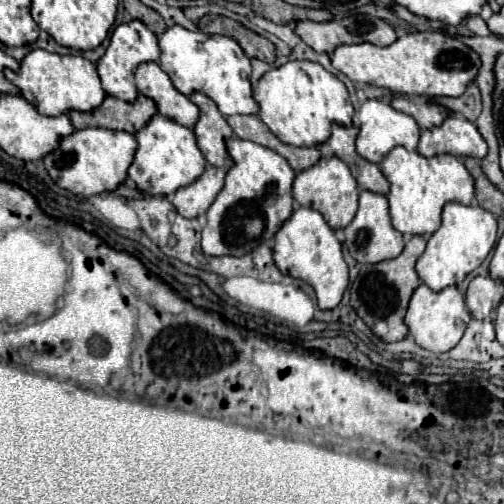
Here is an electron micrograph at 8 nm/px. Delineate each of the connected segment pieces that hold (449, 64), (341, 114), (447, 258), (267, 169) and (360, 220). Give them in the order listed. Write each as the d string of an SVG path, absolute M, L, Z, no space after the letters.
M441 32L405 34L389 46L339 46L333 52L331 62L339 72L357 84L381 86L407 96L461 96L467 84L475 80L477 68L481 66L471 48Z
M291 60L265 72L253 90L253 98L261 108L259 118L281 142L291 146L323 144L331 136L331 124L349 126L355 112L345 84L309 60Z
M449 202L443 208L443 224L427 242L425 252L417 260L417 274L423 284L433 292L439 292L451 284L459 284L465 276L481 266L487 254L493 250L497 240L497 220L489 210L481 206L463 206L459 202Z
M229 138L227 150L235 164L227 172L223 190L205 214L207 224L203 228L201 248L207 256L239 258L253 252L265 240L271 240L285 220L289 220L293 212L291 184L295 180L295 172L283 156L249 140Z
M367 190L361 192L357 216L355 216L353 222L345 228L345 242L347 242L349 254L351 254L357 262L377 264L377 262L381 262L381 260L397 258L397 256L403 252L405 240L403 240L403 234L397 232L397 230L393 228L393 224L391 224L387 196L375 194L375 192L367 192Z

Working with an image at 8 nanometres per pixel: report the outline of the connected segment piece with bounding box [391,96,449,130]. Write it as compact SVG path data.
M395 96L391 106L399 112L405 112L409 116L413 116L419 124L421 130L425 128L435 128L437 124L441 124L441 120L445 120L445 116L449 114L447 108L433 104L433 102L417 102L413 98L407 96Z

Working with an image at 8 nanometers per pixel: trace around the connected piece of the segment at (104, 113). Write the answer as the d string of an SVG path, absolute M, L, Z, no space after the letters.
M107 96L105 102L93 112L69 112L75 130L99 126L109 130L123 130L137 134L157 114L157 106L147 96L137 96L135 102L123 102L115 96Z

